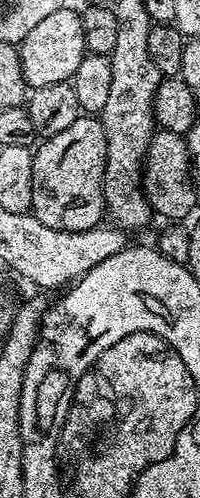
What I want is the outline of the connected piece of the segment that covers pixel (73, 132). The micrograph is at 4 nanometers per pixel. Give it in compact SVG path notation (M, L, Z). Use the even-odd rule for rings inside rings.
M83 116L64 132L45 139L33 151L32 204L30 210L48 228L84 232L103 221L106 144L104 128L97 117ZM42 145L42 147L40 147Z

